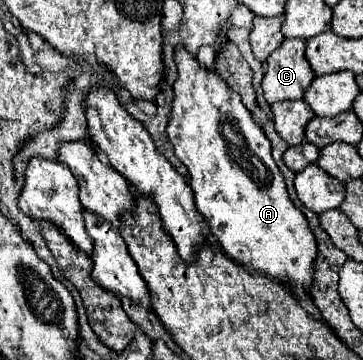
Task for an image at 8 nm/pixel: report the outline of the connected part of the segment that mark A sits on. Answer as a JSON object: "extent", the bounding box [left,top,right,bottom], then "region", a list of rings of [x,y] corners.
{"extent":[166,45,316,289],"region":[[[182,45],[174,51],[178,79],[174,83],[172,115],[166,127],[168,139],[174,147],[176,157],[188,167],[192,177],[190,187],[194,191],[196,207],[206,217],[210,231],[220,241],[226,255],[246,269],[260,271],[264,275],[276,277],[282,283],[294,279],[304,289],[312,285],[312,263],[316,259],[314,235],[308,221],[300,209],[288,197],[284,177],[270,153],[270,141],[264,131],[252,119],[252,113],[240,101],[240,95],[230,89],[230,85],[216,73],[198,63],[198,59],[188,53]]]}

